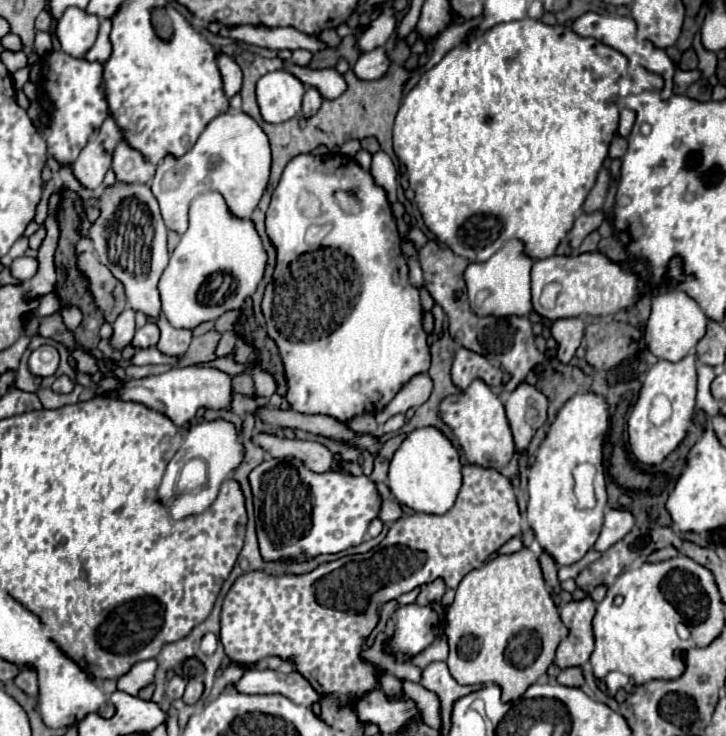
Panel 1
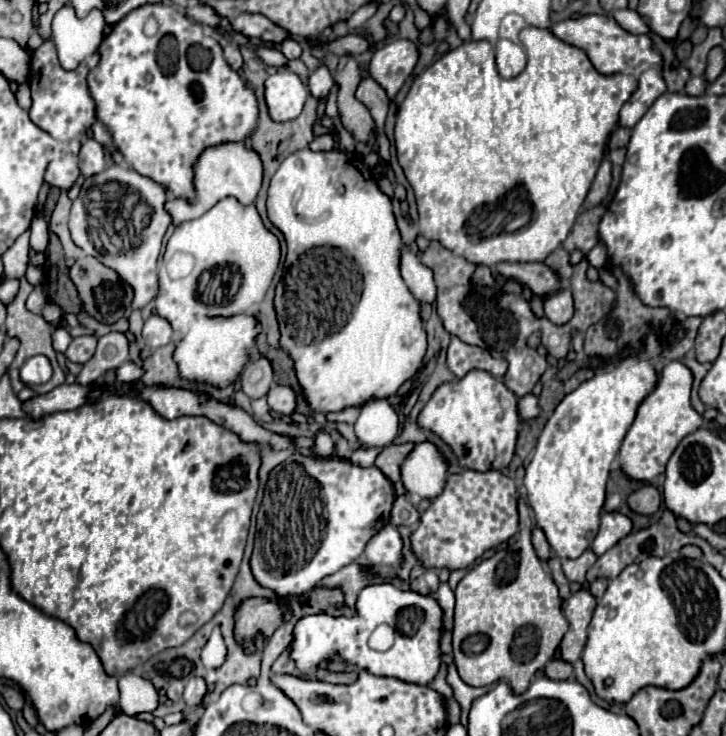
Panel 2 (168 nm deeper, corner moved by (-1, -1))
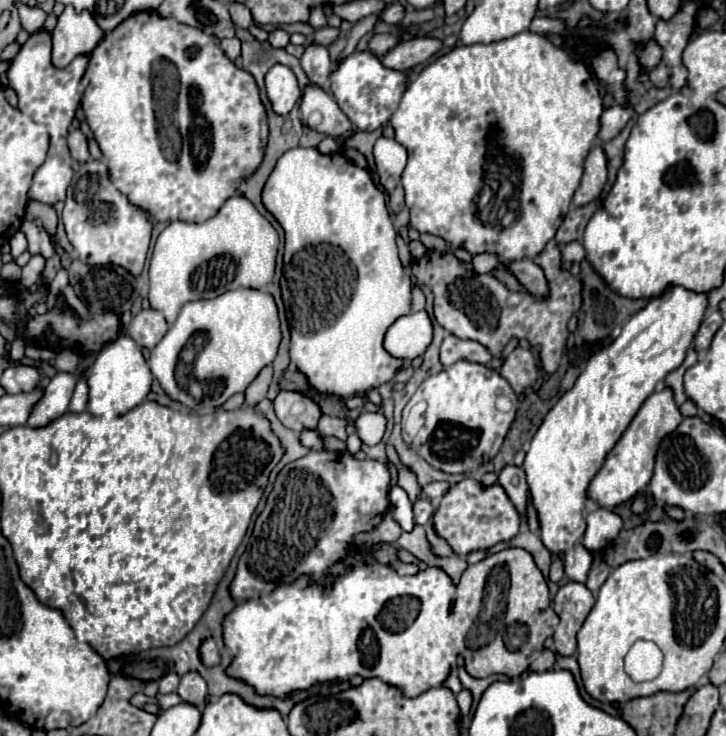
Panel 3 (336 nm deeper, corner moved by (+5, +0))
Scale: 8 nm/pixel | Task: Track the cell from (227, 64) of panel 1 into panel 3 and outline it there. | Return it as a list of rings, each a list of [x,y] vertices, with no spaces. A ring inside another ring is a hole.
[[[231,37],[231,39],[221,39],[219,41],[219,47],[225,51],[225,55],[229,55],[229,59],[237,59],[239,53],[241,53],[241,41],[237,37]]]

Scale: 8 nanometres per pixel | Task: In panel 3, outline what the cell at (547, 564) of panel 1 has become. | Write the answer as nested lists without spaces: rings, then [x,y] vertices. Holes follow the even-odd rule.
[[[505,465],[503,471],[499,473],[499,485],[505,489],[509,499],[519,509],[519,513],[525,513],[525,503],[527,503],[527,493],[529,493],[525,471],[517,465]]]

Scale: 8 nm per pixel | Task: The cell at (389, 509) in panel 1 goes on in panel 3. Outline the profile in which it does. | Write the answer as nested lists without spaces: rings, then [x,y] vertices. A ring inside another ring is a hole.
[[[419,497],[419,499],[415,501],[415,505],[413,505],[413,511],[415,511],[415,515],[417,515],[417,523],[419,523],[419,525],[425,525],[425,523],[433,517],[435,505],[433,505],[427,497]]]

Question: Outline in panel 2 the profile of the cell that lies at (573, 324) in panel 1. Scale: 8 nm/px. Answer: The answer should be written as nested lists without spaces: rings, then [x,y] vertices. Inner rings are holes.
[[[565,282],[563,286],[565,286],[565,288],[563,288],[561,292],[553,294],[553,296],[549,296],[549,298],[545,300],[545,316],[547,316],[553,324],[557,324],[557,326],[567,324],[567,322],[573,318],[573,312],[575,312],[571,288],[569,288],[567,282]]]

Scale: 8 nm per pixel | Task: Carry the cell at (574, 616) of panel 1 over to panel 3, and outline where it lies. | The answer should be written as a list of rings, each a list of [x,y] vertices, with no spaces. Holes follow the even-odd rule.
[[[565,583],[555,599],[553,609],[559,615],[559,625],[555,627],[555,647],[559,655],[575,655],[577,641],[575,635],[583,625],[585,617],[595,605],[595,597],[583,583]]]

